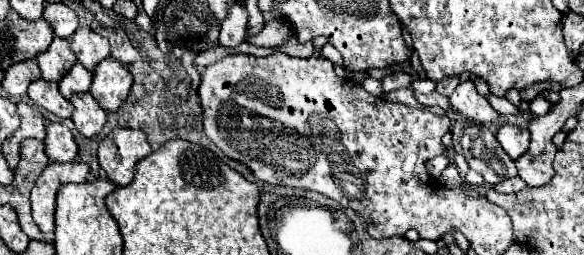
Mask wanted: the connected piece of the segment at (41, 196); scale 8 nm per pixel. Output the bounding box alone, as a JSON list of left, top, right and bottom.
[31,161,89,233]

